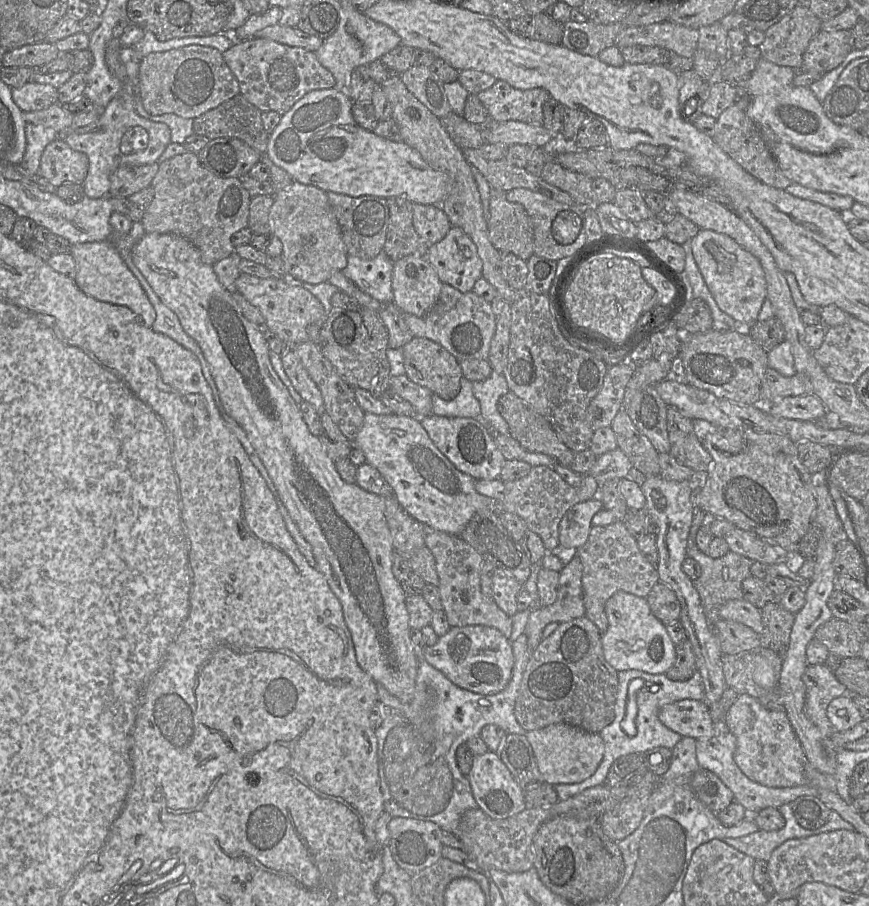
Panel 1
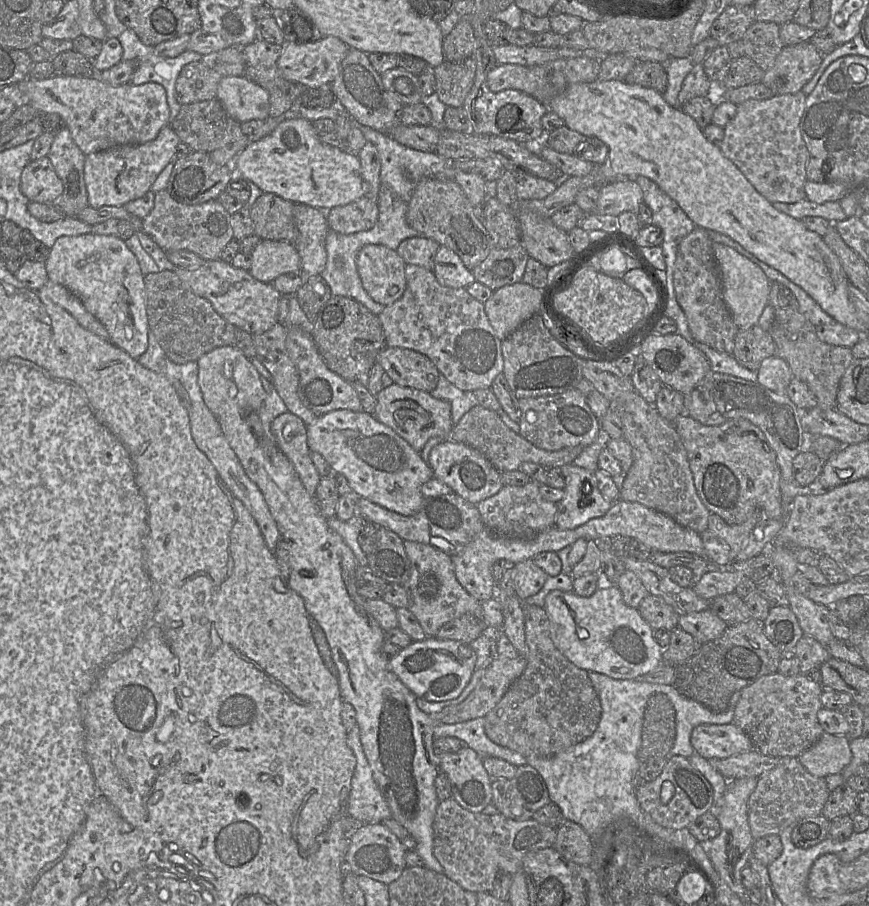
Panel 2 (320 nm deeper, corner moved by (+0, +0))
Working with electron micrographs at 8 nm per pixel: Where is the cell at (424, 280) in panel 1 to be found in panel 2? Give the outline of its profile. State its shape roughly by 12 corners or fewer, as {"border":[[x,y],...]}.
{"border":[[365,245],[356,266],[364,290],[387,306],[402,296],[406,263]]}

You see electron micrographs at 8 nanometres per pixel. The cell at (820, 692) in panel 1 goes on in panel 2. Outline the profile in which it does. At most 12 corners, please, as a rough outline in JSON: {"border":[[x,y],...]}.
{"border":[[762,676],[733,724],[754,750],[797,757],[824,734],[822,684]]}

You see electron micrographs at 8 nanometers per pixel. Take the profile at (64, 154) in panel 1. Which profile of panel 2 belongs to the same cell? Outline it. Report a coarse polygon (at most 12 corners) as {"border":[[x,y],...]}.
{"border":[[47,156],[22,171],[30,202],[55,204],[63,188]]}

